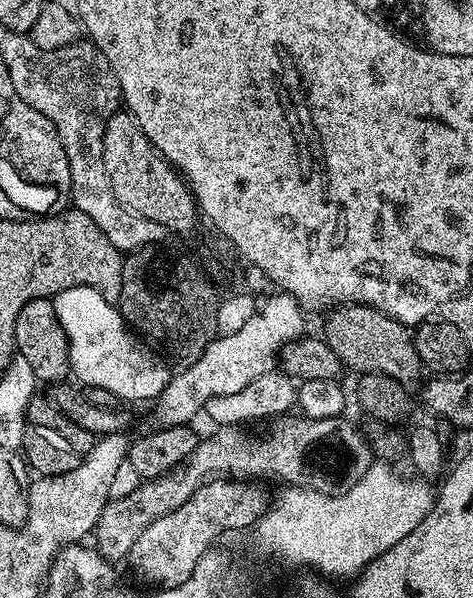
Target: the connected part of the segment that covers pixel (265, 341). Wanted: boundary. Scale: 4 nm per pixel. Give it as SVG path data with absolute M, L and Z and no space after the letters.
M275 293L267 304L260 306L249 321L237 333L232 336L217 337L205 349L205 353L193 365L176 370L172 374L168 384L165 385L164 391L154 400L155 406L155 423L156 428L160 427L181 427L192 422L191 418L195 414L202 412L209 400L213 397L225 397L225 393L238 393L249 385L249 381L257 381L265 373L276 370L280 354L284 347L295 342L304 334L303 315L304 308L291 295L286 293Z

